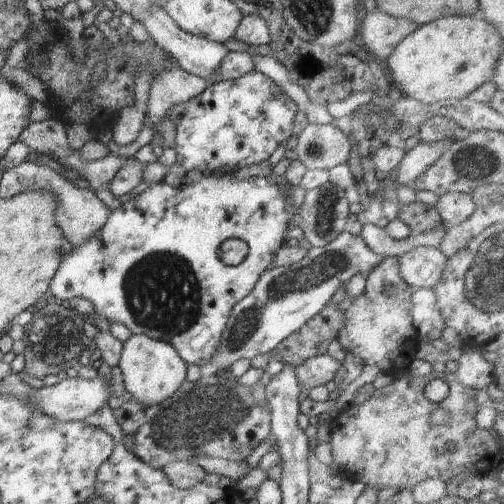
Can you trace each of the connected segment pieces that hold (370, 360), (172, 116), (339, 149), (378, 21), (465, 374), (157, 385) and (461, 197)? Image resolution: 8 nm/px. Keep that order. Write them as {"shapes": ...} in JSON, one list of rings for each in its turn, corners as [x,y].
{"shapes":[[[[388,257],[366,275],[366,288],[345,311],[346,322],[336,338],[346,353],[360,357],[365,366],[394,375],[408,369],[419,336],[411,316],[414,289],[400,278],[399,264],[398,257]]],[[[258,70],[238,79],[208,85],[200,96],[188,100],[186,104],[174,105],[168,110],[168,119],[176,124],[176,164],[182,170],[186,170],[186,173],[190,170],[200,170],[203,174],[213,174],[220,170],[234,174],[245,166],[260,164],[268,160],[280,146],[286,146],[293,136],[296,115],[297,104],[286,96],[266,74]]],[[[308,124],[302,134],[298,136],[298,146],[296,152],[298,159],[308,170],[326,170],[329,171],[340,164],[347,164],[349,159],[349,150],[351,144],[345,134],[343,134],[336,125],[331,124]]],[[[373,11],[365,14],[359,32],[366,48],[378,58],[386,60],[393,48],[415,32],[418,25],[406,18],[395,18],[384,12]]],[[[466,346],[462,348],[461,358],[455,376],[474,389],[482,389],[494,380],[493,365],[482,357],[482,348]]],[[[130,334],[123,343],[119,367],[126,391],[133,401],[144,406],[154,406],[167,400],[187,380],[187,365],[170,344],[140,334]]],[[[448,192],[444,196],[438,198],[434,207],[443,224],[451,227],[462,224],[464,220],[468,220],[477,210],[476,204],[470,195],[460,192]]]]}

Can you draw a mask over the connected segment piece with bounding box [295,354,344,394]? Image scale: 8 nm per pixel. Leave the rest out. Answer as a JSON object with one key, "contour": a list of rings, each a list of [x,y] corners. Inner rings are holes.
{"contour":[[[329,354],[319,355],[295,368],[295,374],[300,384],[300,389],[305,394],[316,386],[326,385],[337,380],[338,370],[343,362],[338,362]]]}

